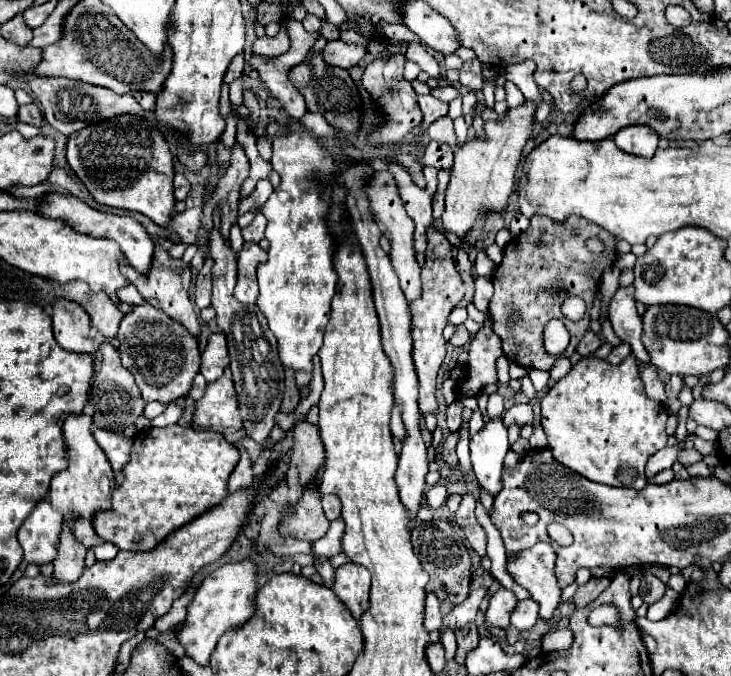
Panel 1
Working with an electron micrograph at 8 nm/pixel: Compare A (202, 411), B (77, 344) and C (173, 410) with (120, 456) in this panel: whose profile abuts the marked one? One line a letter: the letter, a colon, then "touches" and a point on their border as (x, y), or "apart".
A: apart
B: apart
C: apart

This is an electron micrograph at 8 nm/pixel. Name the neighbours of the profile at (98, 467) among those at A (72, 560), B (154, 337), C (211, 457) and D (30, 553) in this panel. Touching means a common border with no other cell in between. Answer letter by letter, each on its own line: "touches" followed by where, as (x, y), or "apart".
A: touches (74, 536)
B: apart
C: touches (104, 509)
D: touches (58, 508)

